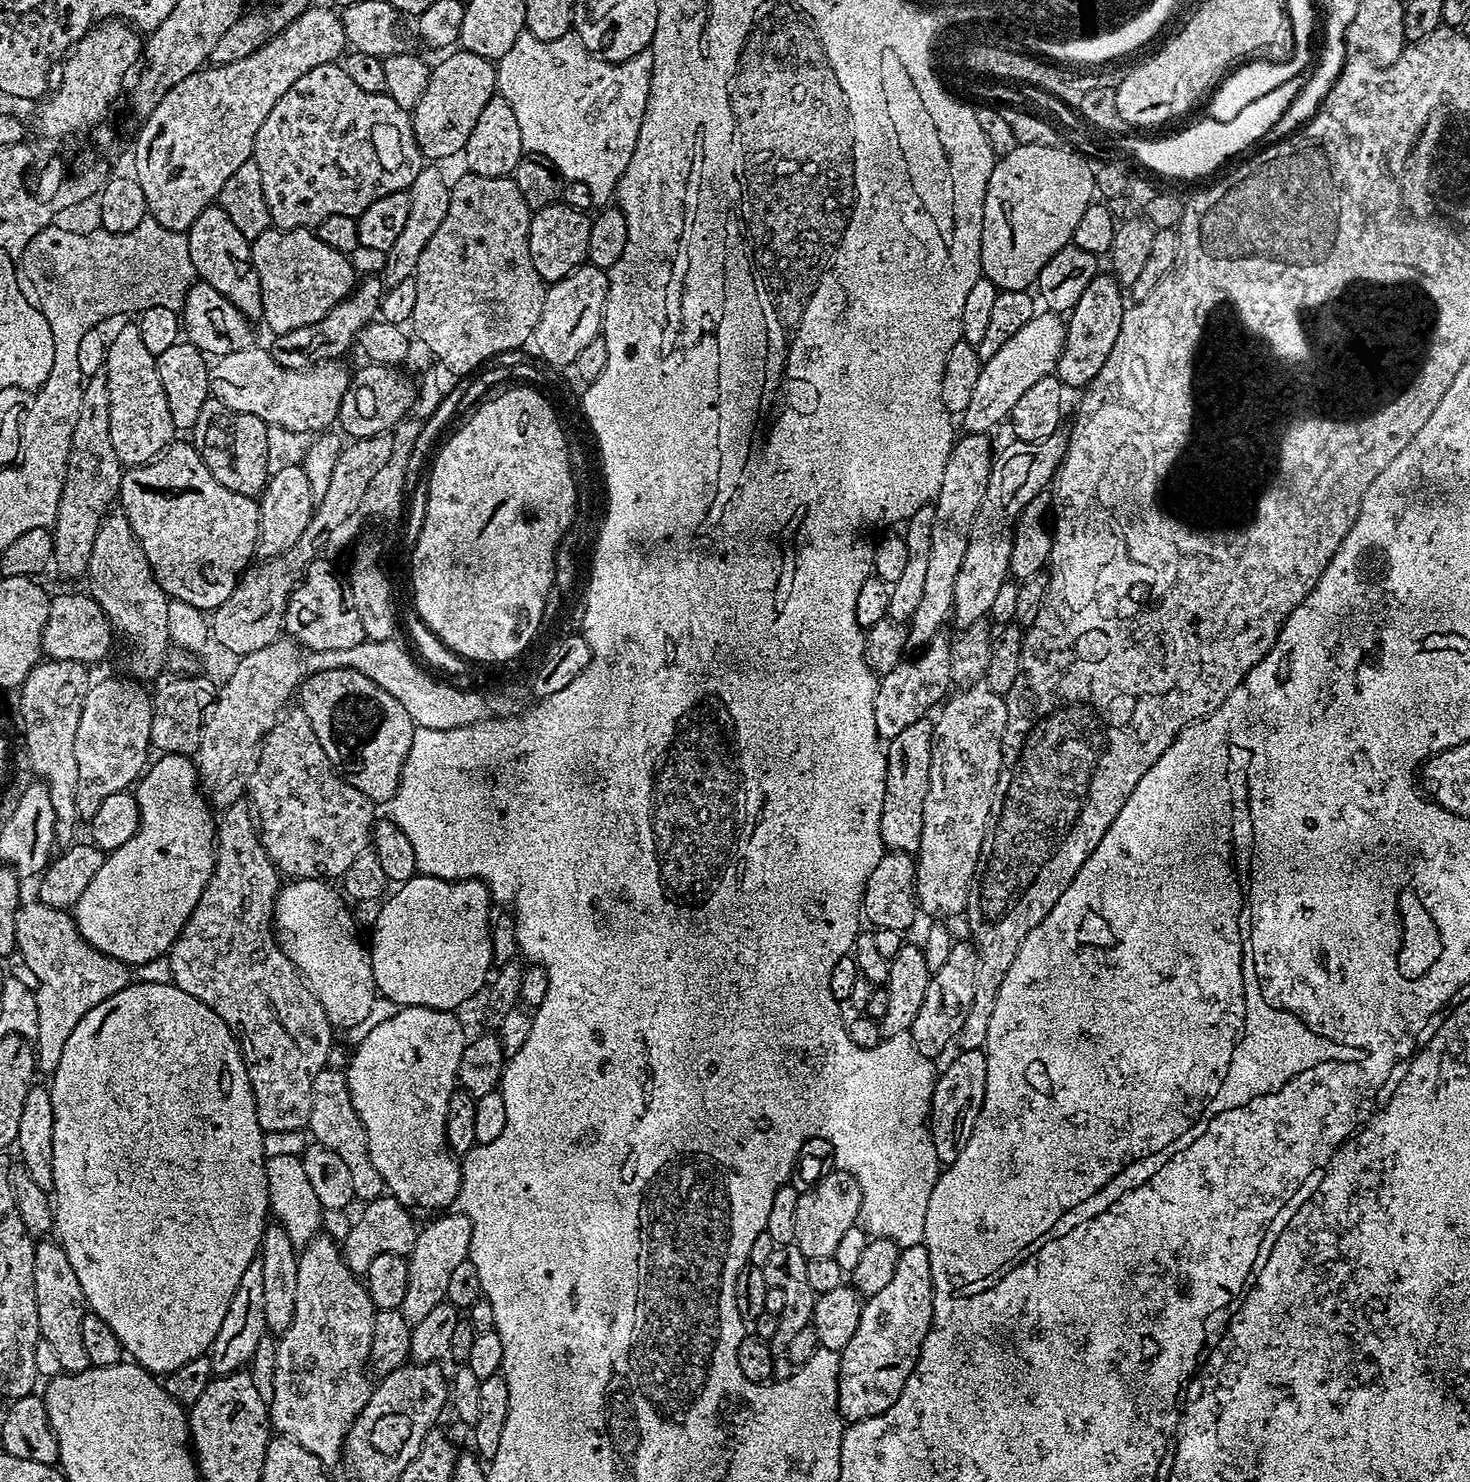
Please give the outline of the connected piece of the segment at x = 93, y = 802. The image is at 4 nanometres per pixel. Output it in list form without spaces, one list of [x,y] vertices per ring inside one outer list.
[[[112,676],[97,684],[95,681],[86,694],[82,718],[78,718],[78,734],[74,738],[74,755],[78,761],[76,811],[84,818],[92,817],[110,794],[131,789],[149,763],[153,697],[143,683],[123,679]]]

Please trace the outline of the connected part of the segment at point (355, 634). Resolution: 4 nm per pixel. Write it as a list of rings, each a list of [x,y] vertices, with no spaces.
[[[317,558],[308,565],[297,587],[289,596],[285,608],[283,631],[301,649],[350,650],[364,641],[361,619],[354,610],[353,599],[348,591],[345,577],[336,573],[330,561]]]

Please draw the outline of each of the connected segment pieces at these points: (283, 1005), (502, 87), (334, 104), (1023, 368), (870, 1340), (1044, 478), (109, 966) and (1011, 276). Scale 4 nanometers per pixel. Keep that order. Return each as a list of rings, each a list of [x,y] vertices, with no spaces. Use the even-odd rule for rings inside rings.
[[[244,798],[238,800],[233,805],[223,809],[221,816],[224,817],[219,817],[216,826],[216,865],[206,890],[202,890],[202,898],[198,898],[198,906],[194,906],[194,914],[190,914],[190,918],[184,923],[184,929],[180,932],[180,937],[174,941],[172,949],[166,953],[168,972],[172,975],[169,977],[171,983],[175,984],[177,988],[186,990],[186,994],[194,994],[194,998],[198,998],[198,1002],[210,1006],[210,1010],[214,1010],[214,1014],[218,1014],[218,1018],[222,1018],[222,1022],[226,1022],[226,1026],[232,1031],[232,1037],[240,1045],[240,1052],[244,1056],[246,1074],[250,1078],[250,1086],[256,1103],[260,1131],[265,1134],[270,1132],[300,1132],[308,1127],[314,1078],[318,1078],[318,1074],[323,1068],[329,1067],[330,1064],[328,1055],[332,1052],[334,1029],[332,1023],[326,1018],[326,1010],[322,1010],[322,1002],[318,1002],[318,998],[305,984],[304,978],[294,966],[294,962],[280,949],[280,941],[276,939],[274,909],[276,896],[282,887],[282,876],[262,846],[251,803]]]
[[[525,30],[522,34],[518,34],[514,46],[510,46],[510,50],[506,50],[506,54],[502,54],[502,58],[496,64],[496,91],[499,96],[506,98],[506,102],[510,102],[514,115],[518,118],[518,131],[522,133],[522,146],[525,153],[533,152],[550,158],[550,162],[554,162],[554,166],[565,181],[586,182],[586,186],[590,186],[593,205],[604,206],[613,199],[622,174],[626,174],[626,166],[630,166],[630,157],[634,154],[634,146],[638,146],[638,130],[642,130],[642,118],[646,114],[646,102],[650,98],[650,78],[653,70],[654,58],[651,51],[648,50],[639,52],[629,60],[611,64],[603,60],[601,56],[595,56],[593,52],[586,50],[586,46],[582,46],[575,31],[562,34],[562,38],[543,40],[534,38],[534,34]]]
[[[339,63],[314,66],[310,74],[302,74],[302,78],[274,102],[274,110],[266,114],[266,122],[262,122],[256,135],[252,159],[262,174],[262,190],[266,194],[266,206],[270,206],[273,225],[309,230],[330,218],[330,214],[357,217],[370,202],[411,188],[426,164],[414,138],[409,109],[398,106],[394,98],[383,92],[370,94],[370,90],[361,90]]]
[[[1047,310],[1030,318],[1010,342],[1002,345],[1002,350],[994,358],[983,361],[978,374],[978,383],[974,385],[974,394],[970,397],[970,406],[962,414],[963,431],[968,434],[988,434],[991,428],[1007,421],[1012,415],[1018,398],[1034,386],[1041,378],[1053,375],[1056,363],[1063,352],[1064,339],[1067,336],[1066,320],[1063,315]]]
[[[923,1244],[900,1249],[894,1278],[863,1301],[858,1328],[840,1353],[836,1407],[845,1421],[865,1420],[894,1406],[906,1378],[918,1362],[922,1342],[932,1328],[930,1254]]]
[[[1058,431],[1041,444],[1011,442],[995,453],[992,473],[986,486],[986,494],[978,506],[978,514],[970,526],[970,542],[966,542],[966,554],[962,558],[962,570],[954,581],[951,619],[956,619],[957,629],[969,628],[974,622],[989,615],[994,598],[1004,581],[1009,579],[1010,550],[1016,519],[1020,512],[1040,492],[1051,485],[1060,463],[1068,449],[1069,437]]]
[[[36,898],[29,904],[28,901],[21,903],[16,911],[14,930],[18,956],[40,983],[40,988],[35,989],[38,1002],[38,1030],[34,1037],[36,1067],[41,1073],[51,1074],[62,1059],[62,1046],[66,1046],[66,1038],[70,1038],[74,1026],[78,1026],[98,1002],[128,987],[130,968],[118,958],[94,950],[94,946],[82,938],[75,919],[65,909],[46,906]]]
[[[1038,143],[1016,144],[1005,156],[997,159],[986,186],[986,202],[982,218],[982,242],[980,243],[980,270],[983,279],[994,282],[1001,290],[1031,289],[1038,274],[1058,250],[1069,247],[1074,226],[1088,205],[1093,203],[1096,178],[1093,165],[1079,151],[1071,152],[1068,146],[1055,148]]]

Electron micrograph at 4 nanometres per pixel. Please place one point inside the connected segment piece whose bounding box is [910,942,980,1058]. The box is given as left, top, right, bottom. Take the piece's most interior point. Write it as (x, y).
(951, 989)

